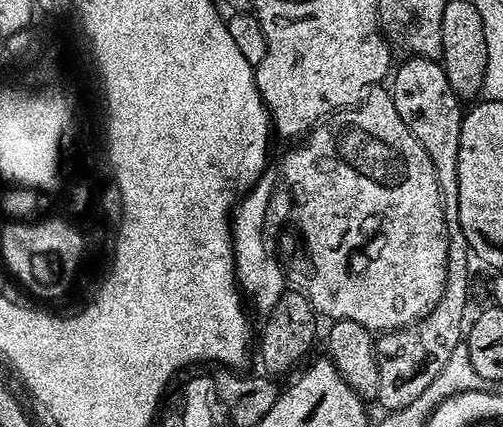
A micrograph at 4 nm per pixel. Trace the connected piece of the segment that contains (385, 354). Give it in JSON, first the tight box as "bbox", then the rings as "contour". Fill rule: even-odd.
{"bbox":[376,55,471,410],"contour":[[[411,55],[406,58],[406,61],[399,68],[397,65],[393,69],[393,80],[394,85],[391,86],[388,96],[389,99],[394,101],[396,114],[400,114],[400,118],[404,118],[404,126],[408,126],[408,130],[412,130],[416,142],[420,142],[420,146],[424,146],[424,150],[428,150],[428,158],[432,158],[432,166],[436,170],[436,178],[442,191],[442,208],[446,211],[447,217],[450,217],[446,222],[448,234],[450,235],[450,253],[448,254],[448,266],[446,267],[444,294],[437,297],[436,303],[438,305],[435,303],[428,315],[420,320],[415,320],[413,324],[408,324],[405,328],[396,328],[393,332],[383,332],[377,337],[376,355],[378,369],[380,370],[377,403],[379,405],[383,404],[383,409],[386,410],[403,408],[408,406],[408,402],[414,401],[432,383],[432,378],[436,378],[436,374],[440,374],[444,362],[448,362],[452,350],[456,350],[456,346],[463,339],[464,324],[462,326],[462,319],[466,316],[466,299],[470,296],[471,260],[462,227],[458,225],[457,219],[454,219],[458,215],[458,151],[460,150],[460,126],[464,115],[463,101],[452,90],[452,86],[446,77],[445,68],[437,59],[428,56]]]}

